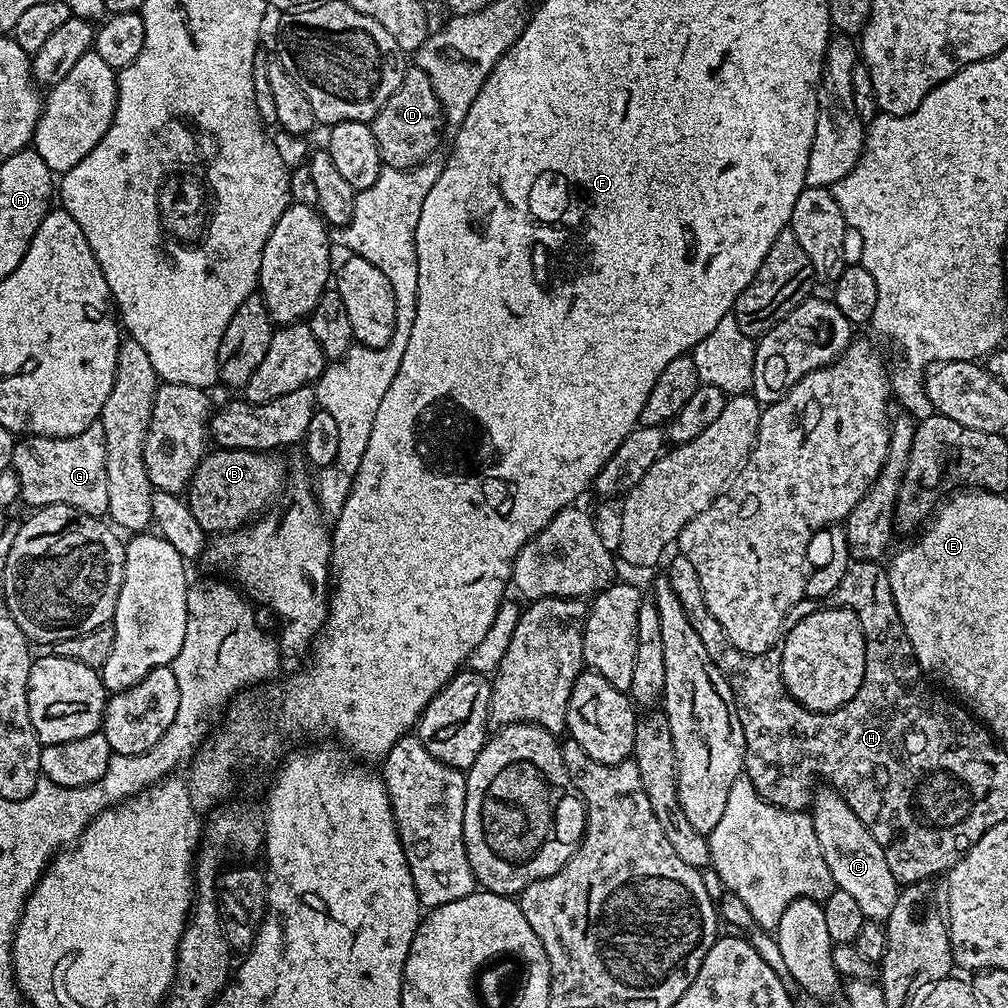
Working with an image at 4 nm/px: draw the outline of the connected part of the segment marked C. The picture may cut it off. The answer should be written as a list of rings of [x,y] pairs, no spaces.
[[[831,786],[820,787],[815,789],[810,815],[835,887],[846,890],[846,894],[858,901],[865,918],[877,922],[887,921],[890,910],[894,910],[898,885],[894,874],[890,874],[890,866],[886,866],[886,854],[882,854],[882,846],[874,842],[874,834],[870,834],[862,818],[858,818],[858,814],[850,810],[850,806],[837,794],[836,789]]]

